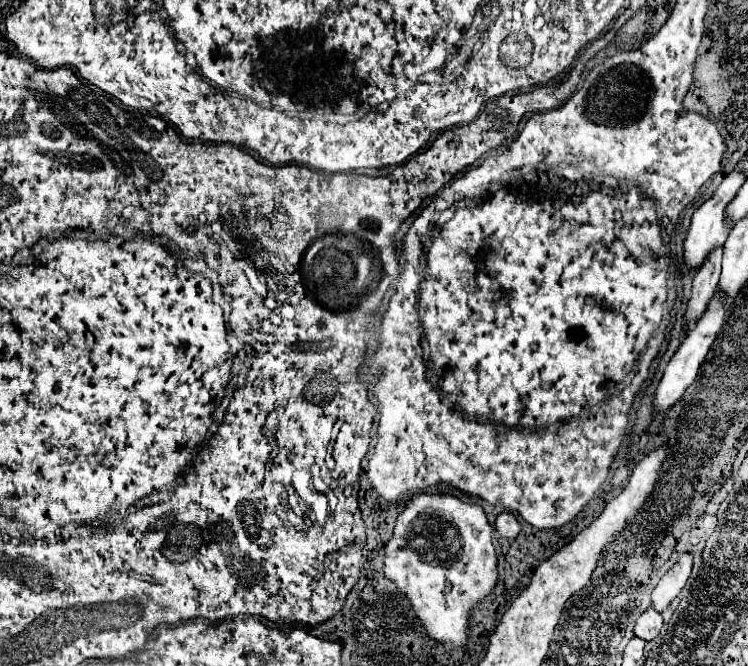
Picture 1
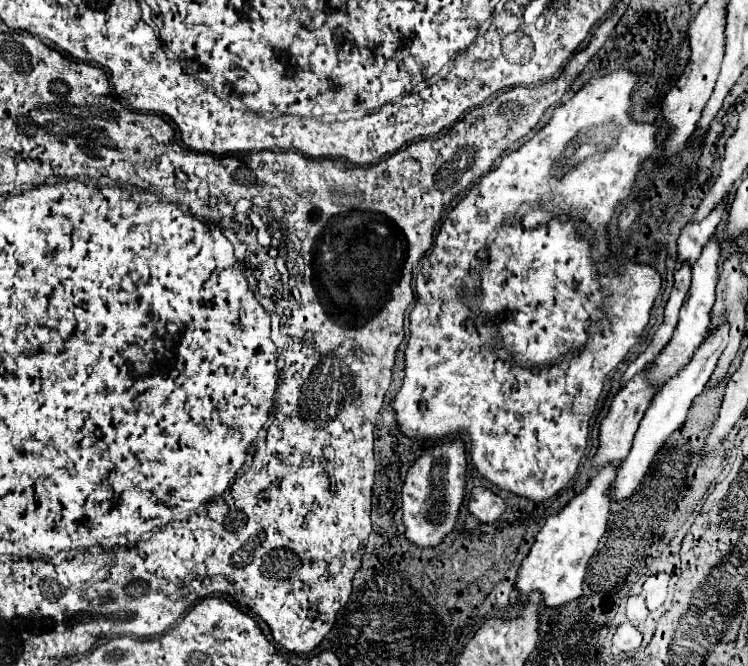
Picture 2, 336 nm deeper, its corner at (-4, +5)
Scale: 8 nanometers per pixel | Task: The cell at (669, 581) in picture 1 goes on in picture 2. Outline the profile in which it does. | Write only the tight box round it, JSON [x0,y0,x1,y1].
[643,572,669,610]

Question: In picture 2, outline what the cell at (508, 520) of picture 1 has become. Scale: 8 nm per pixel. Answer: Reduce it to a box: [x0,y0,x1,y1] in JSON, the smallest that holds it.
[469,488,505,522]

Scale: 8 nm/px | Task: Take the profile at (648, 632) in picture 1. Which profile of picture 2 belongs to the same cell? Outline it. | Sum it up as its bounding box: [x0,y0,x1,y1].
[627,596,649,622]

